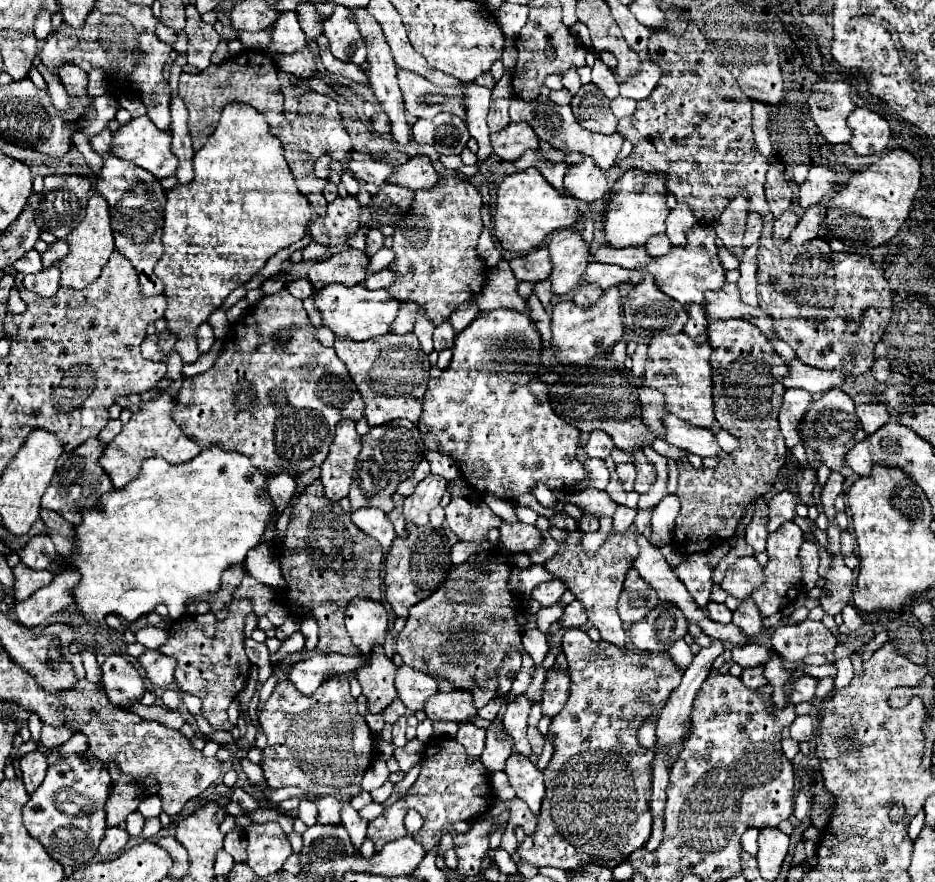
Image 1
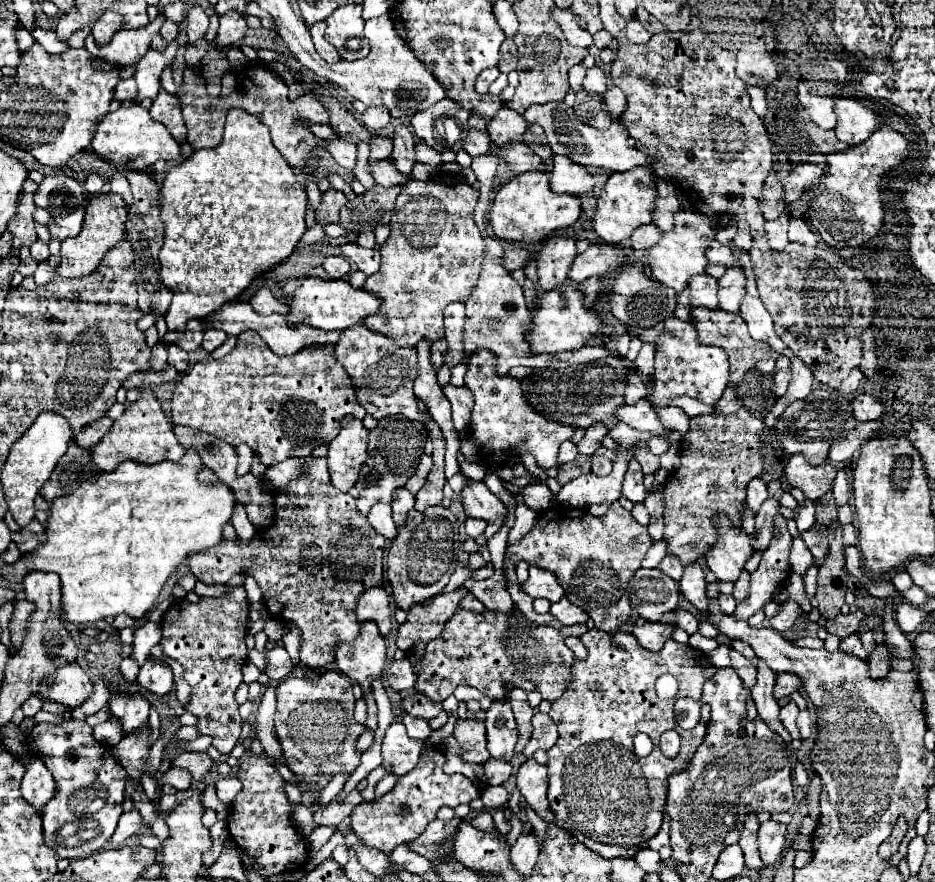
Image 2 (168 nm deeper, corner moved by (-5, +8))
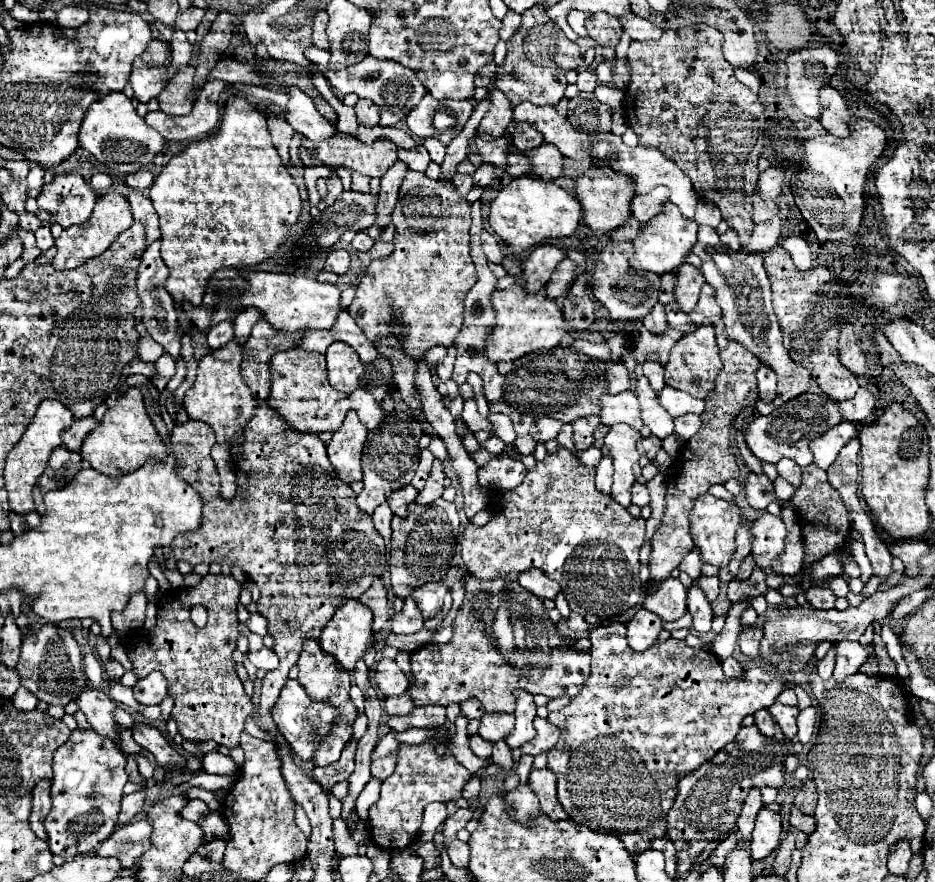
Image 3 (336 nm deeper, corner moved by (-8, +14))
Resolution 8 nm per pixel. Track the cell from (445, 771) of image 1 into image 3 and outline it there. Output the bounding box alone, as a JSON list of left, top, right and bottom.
[369,740,469,852]

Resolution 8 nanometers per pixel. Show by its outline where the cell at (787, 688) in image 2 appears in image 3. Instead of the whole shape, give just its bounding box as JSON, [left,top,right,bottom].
[547,622,783,856]

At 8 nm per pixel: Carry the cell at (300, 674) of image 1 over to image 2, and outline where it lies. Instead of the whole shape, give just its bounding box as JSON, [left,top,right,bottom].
[264,646,294,682]

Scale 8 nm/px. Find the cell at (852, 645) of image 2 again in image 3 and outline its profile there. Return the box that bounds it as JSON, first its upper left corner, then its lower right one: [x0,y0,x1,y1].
[835,640,873,682]

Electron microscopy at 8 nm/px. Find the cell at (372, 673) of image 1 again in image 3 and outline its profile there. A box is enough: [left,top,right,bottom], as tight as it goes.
[319,600,373,674]

